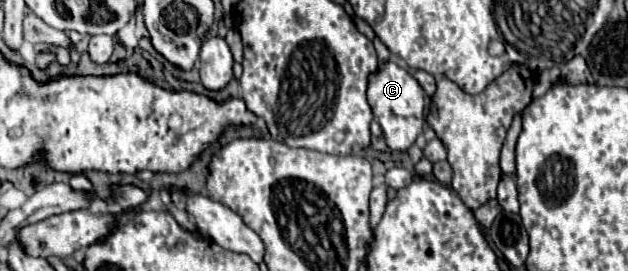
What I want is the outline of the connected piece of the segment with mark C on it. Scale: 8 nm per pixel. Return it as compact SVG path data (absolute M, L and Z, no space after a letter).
M387 61L383 69L377 71L377 75L371 77L369 81L369 89L367 89L367 99L369 105L373 109L375 119L379 121L387 147L391 151L407 151L417 135L423 131L423 123L425 123L425 115L423 115L423 89L421 85L413 79L413 75L401 67L397 67L393 61Z

